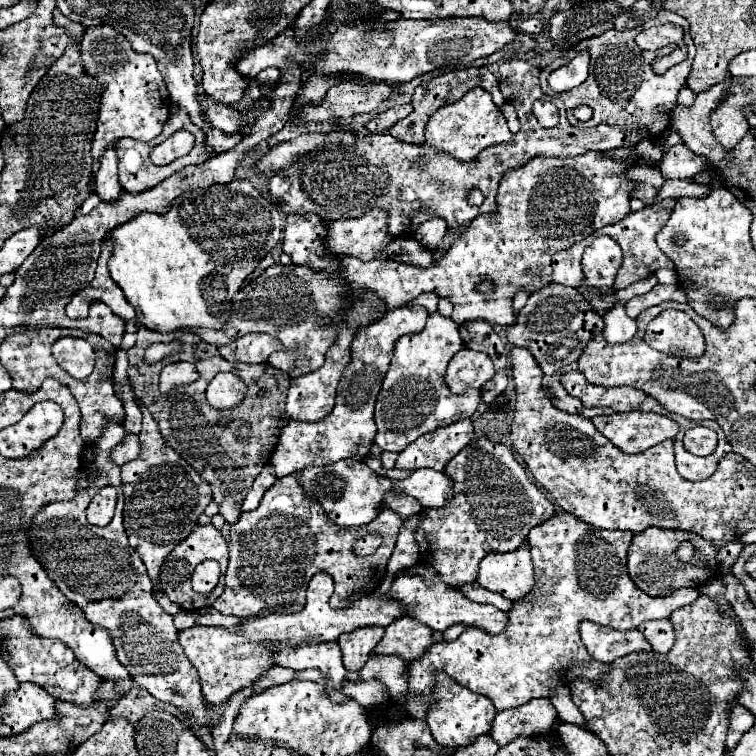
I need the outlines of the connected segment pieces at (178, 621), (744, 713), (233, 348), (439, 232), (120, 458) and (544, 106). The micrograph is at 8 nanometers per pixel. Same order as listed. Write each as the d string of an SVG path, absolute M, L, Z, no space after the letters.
M179 611L179 615L175 615L175 627L177 631L181 629L189 629L195 625L195 613L189 613L189 611Z
M733 703L729 709L729 731L727 731L727 749L733 749L741 735L755 725L755 715L747 711L743 705Z
M251 333L243 339L237 339L231 345L219 347L219 355L227 361L241 361L241 363L265 363L273 351L279 351L279 341L271 335Z
M433 217L433 219L429 219L429 221L425 221L425 223L421 223L421 225L417 227L417 231L415 231L415 239L417 239L419 243L423 243L423 245L437 247L437 245L443 241L445 233L447 233L447 229L445 229L445 221Z
M125 435L125 441L121 445L117 445L111 453L113 453L113 461L117 465L125 465L127 461L135 459L139 455L139 439L137 439L137 435Z
M535 101L533 115L537 117L541 127L548 129L558 124L558 109L551 101Z

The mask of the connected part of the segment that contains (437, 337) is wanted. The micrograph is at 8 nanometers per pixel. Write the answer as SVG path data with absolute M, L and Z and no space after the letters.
M439 313L429 315L429 321L427 321L427 325L421 333L403 335L403 337L397 339L389 371L385 375L385 387L381 389L381 391L385 391L385 397L379 397L379 411L375 411L375 423L377 423L377 429L379 429L375 443L383 451L403 451L417 437L421 437L425 433L431 433L439 427L457 423L459 419L469 419L477 411L477 407L481 403L481 391L479 389L471 389L465 395L457 397L457 395L451 395L451 391L443 383L449 359L461 349L463 349L463 341L461 341L457 323L451 317L443 317Z

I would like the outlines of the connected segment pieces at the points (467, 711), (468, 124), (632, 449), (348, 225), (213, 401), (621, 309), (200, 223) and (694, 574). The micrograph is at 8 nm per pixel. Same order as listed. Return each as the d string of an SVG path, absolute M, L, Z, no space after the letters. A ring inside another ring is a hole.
M435 675L437 687L435 687L435 705L427 713L427 723L431 727L433 739L441 747L451 747L451 749L461 749L471 745L479 735L487 735L493 725L495 717L495 707L491 701L483 695L475 695L473 691L457 685L453 679L447 675Z
M475 87L469 91L461 101L453 105L441 107L435 115L431 115L427 123L427 133L425 133L425 143L433 147L435 151L443 151L451 157L455 157L461 163L473 161L485 147L497 145L497 143L507 143L511 141L513 133L507 127L507 121L503 113L499 111L497 105L493 105L491 95L483 91L481 87Z
M627 411L611 417L593 417L593 425L625 453L643 453L665 439L675 439L679 425L659 413Z
M379 207L357 219L331 221L327 229L325 243L333 253L361 257L363 261L373 259L391 243L391 239L395 239L387 231L387 211L381 211Z
M219 373L207 387L207 401L215 409L229 409L243 399L243 381L233 373Z
M617 303L605 317L605 339L611 343L623 343L629 341L635 335L637 323L635 319L627 317L625 303Z
M233 179L223 187L209 187L187 191L175 199L165 215L139 213L125 225L111 231L113 255L109 259L109 273L123 289L127 301L135 307L137 321L159 333L173 333L179 329L195 331L199 327L223 329L225 313L241 283L257 267L257 263L277 245L281 237L281 215L277 207L261 195L247 179Z
M651 527L647 531L641 531L633 537L631 545L629 545L629 563L627 563L627 571L633 583L637 583L637 587L641 591L645 591L651 597L667 597L673 595L677 589L683 587L699 587L703 585L707 579L715 577L719 567L717 567L717 549L711 541L701 539L695 533L689 531L679 531L679 529L659 529L659 527ZM681 543L693 543L695 545L695 557L691 559L691 563L681 563L677 559L677 547Z

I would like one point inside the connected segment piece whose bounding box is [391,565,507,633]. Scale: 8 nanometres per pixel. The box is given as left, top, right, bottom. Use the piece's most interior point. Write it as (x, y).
(428, 599)

